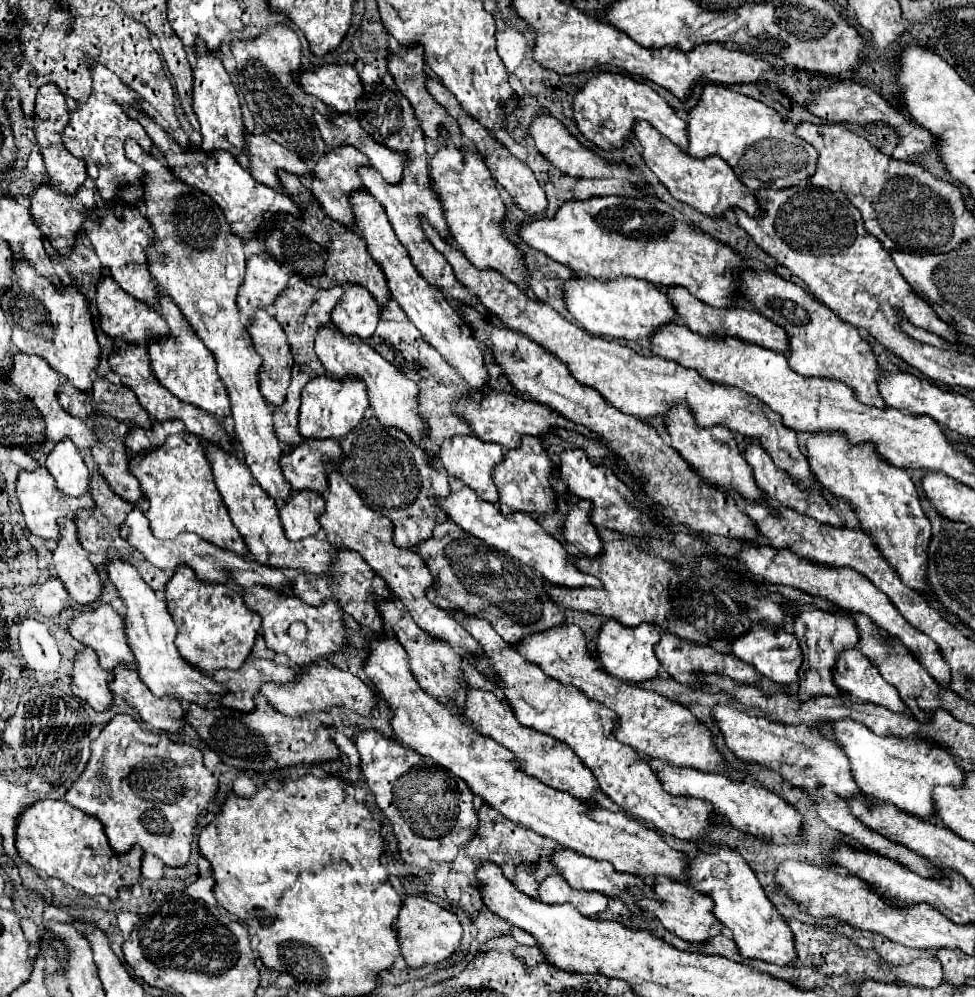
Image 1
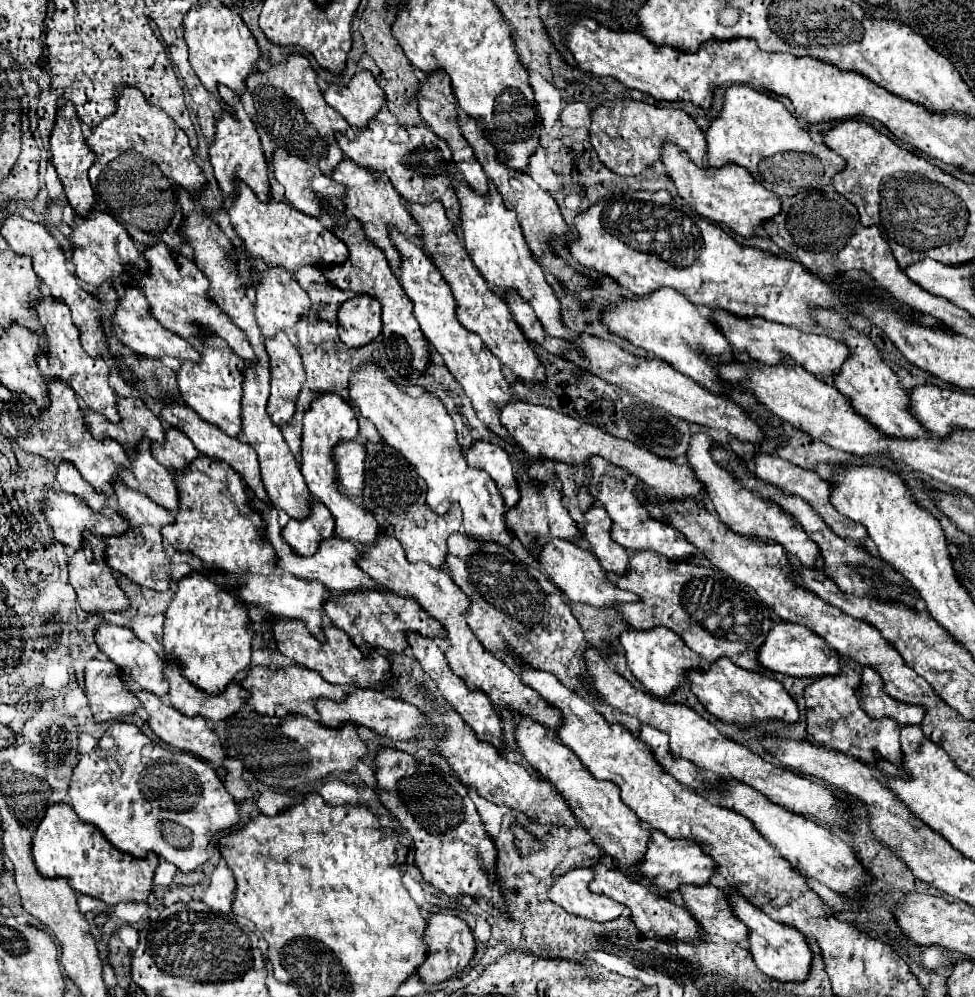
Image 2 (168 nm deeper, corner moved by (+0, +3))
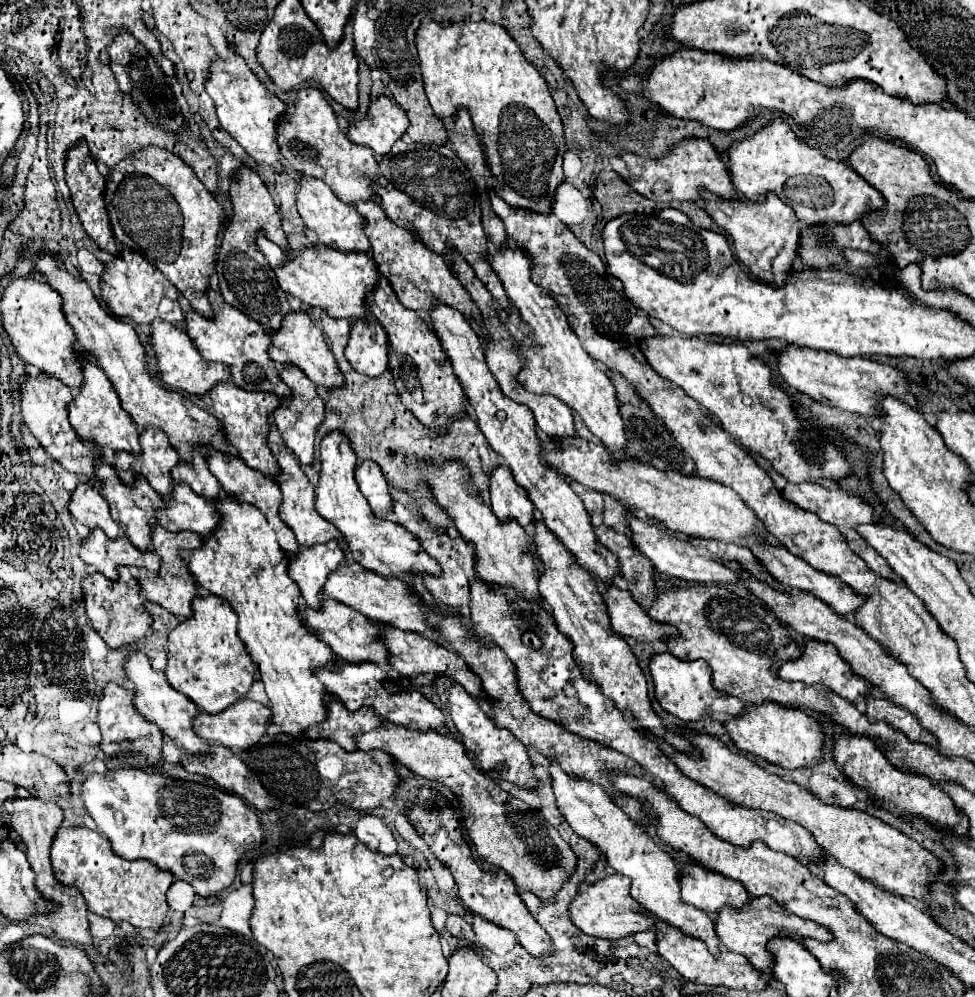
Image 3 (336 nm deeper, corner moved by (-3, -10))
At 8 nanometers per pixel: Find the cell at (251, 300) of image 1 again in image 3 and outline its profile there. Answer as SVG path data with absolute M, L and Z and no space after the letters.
M291 312L285 316L281 330L277 330L273 334L273 346L271 346L269 356L277 364L297 366L299 370L303 370L303 374L309 380L313 380L317 386L323 386L325 390L335 390L345 384L343 374L333 358L333 352L329 350L329 346L325 342L321 328L317 324L313 324L305 312Z

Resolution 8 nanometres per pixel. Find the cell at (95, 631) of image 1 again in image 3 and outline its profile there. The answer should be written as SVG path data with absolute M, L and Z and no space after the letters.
M133 652L125 664L127 676L129 680L135 684L135 708L153 724L159 726L159 730L163 734L167 734L169 738L173 738L177 742L177 746L189 750L191 756L201 756L209 752L209 744L203 742L195 732L193 732L193 720L197 718L199 710L195 708L195 704L191 704L191 700L187 700L187 696L175 692L171 688L171 684L167 684L167 678L163 672L157 672L151 668L151 662L147 660L145 654L141 652Z

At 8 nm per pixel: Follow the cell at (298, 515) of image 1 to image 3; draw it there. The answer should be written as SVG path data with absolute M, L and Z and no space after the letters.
M331 540L327 544L319 544L315 548L303 548L299 556L293 556L289 560L289 576L299 584L301 594L309 608L319 610L323 604L321 592L325 586L325 580L331 572L339 568L343 560L343 550L337 540Z

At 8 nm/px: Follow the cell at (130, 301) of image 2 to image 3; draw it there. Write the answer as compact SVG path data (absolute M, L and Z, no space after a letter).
M155 320L153 328L153 336L151 336L151 346L157 354L157 362L159 362L159 370L161 370L161 380L165 384L169 384L171 388L179 390L179 392L187 392L187 394L195 394L195 396L205 396L209 394L219 382L227 382L231 378L229 366L221 364L221 362L209 362L205 360L199 350L195 348L195 344L191 344L193 340L179 328L171 328L171 324L163 322L163 320Z

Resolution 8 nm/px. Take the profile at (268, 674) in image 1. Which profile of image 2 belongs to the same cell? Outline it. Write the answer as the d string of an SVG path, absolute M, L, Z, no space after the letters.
M260 665L250 667L246 671L246 679L242 679L240 685L250 693L250 701L256 701L256 705L248 705L256 713L268 715L268 717L286 717L290 713L302 713L302 715L308 715L312 721L320 721L314 707L312 707L312 701L316 697L340 701L348 693L346 687L332 685L332 683L324 681L316 671L310 671L306 667L298 667L298 665L286 665L280 669L270 669L270 667L260 667Z

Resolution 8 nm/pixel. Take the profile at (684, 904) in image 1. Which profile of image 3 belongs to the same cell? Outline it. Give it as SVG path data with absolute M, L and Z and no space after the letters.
M771 896L753 900L751 904L747 904L747 908L743 908L743 912L719 912L719 916L715 920L715 928L717 928L717 936L719 936L721 944L731 952L743 954L747 960L751 960L751 964L757 970L773 966L773 954L767 950L767 944L773 938L787 938L787 936L795 934L797 938L815 938L819 942L833 940L833 934L827 928L823 928L821 924L815 924L811 920L803 920L803 918L795 916L793 912L787 912Z

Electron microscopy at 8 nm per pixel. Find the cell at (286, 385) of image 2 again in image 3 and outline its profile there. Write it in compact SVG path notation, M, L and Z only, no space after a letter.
M285 366L281 370L281 378L291 388L293 396L287 398L287 404L281 404L281 408L275 412L275 426L279 428L279 432L285 440L285 446L289 450L293 450L293 454L297 456L297 460L301 464L309 466L309 464L313 464L313 454L315 454L315 448L313 448L315 434L325 418L325 404L321 402L321 398L317 394L317 386L311 380L307 380L307 376L303 376L303 372L299 372L299 368Z

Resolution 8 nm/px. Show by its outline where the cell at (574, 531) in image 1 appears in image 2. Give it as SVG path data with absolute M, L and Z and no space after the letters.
M592 505L584 513L586 525L584 525L584 537L590 543L590 549L598 563L608 573L618 573L628 569L628 553L618 543L612 543L608 527L612 525L610 517L606 515L606 509L602 505Z

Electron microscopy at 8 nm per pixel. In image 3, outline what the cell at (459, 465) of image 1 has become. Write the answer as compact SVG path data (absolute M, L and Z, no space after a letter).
M507 466L495 468L491 474L491 506L499 522L515 520L527 528L535 520L535 506L527 492L513 480Z

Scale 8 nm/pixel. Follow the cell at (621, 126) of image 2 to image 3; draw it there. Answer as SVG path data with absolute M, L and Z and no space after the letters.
M683 140L673 148L673 152L655 162L655 160L641 160L633 154L623 154L625 164L631 168L631 178L625 180L633 190L643 194L653 202L697 202L701 200L701 190L707 190L719 198L739 200L741 194L735 190L731 182L731 174L723 158L715 152L715 148L707 140Z

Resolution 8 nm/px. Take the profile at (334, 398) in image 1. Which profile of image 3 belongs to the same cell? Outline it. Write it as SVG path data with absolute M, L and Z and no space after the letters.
M331 432L331 436L325 436L321 442L321 476L317 486L317 512L327 518L333 526L339 528L343 534L351 556L357 564L363 564L363 568L377 572L379 576L391 578L391 576L407 576L407 574L431 574L439 576L441 566L431 558L419 544L419 540L405 530L401 524L395 524L391 520L381 520L371 512L369 502L359 492L359 486L355 482L355 454L351 452L351 446L347 444L345 436L339 436L339 432Z

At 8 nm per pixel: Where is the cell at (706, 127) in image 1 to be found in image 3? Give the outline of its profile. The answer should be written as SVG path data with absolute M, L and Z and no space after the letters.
M781 118L773 120L749 140L735 142L729 150L729 162L729 172L737 192L751 202L763 202L769 192L775 192L807 226L851 224L885 206L885 198L853 168L845 162L829 160L819 150L809 148L805 142L795 138Z

